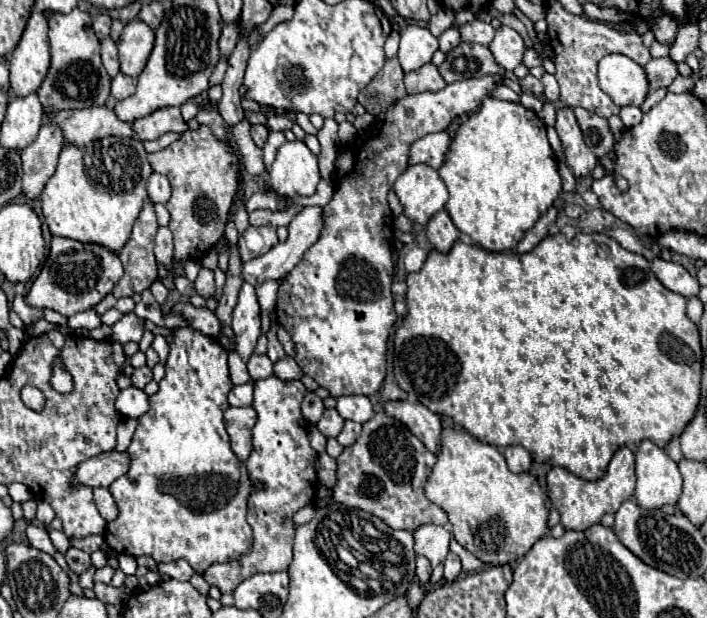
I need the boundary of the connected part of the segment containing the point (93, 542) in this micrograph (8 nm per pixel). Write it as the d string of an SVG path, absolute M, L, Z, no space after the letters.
M80 538L80 540L72 540L72 546L84 550L88 554L92 554L92 552L96 552L102 546L102 538Z

